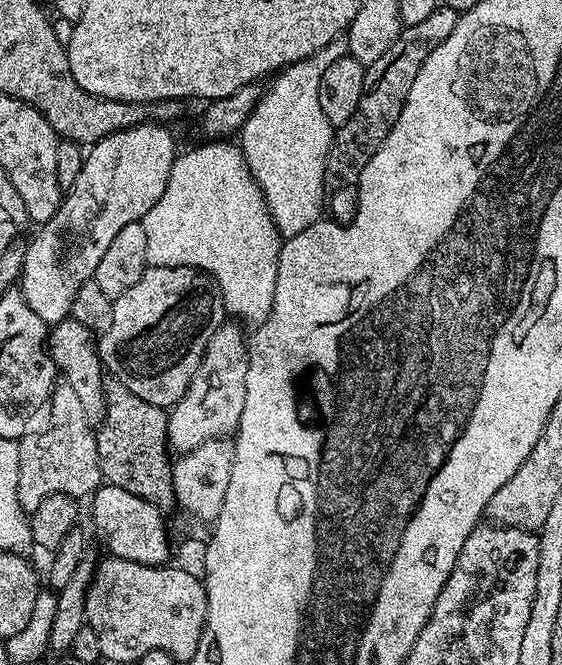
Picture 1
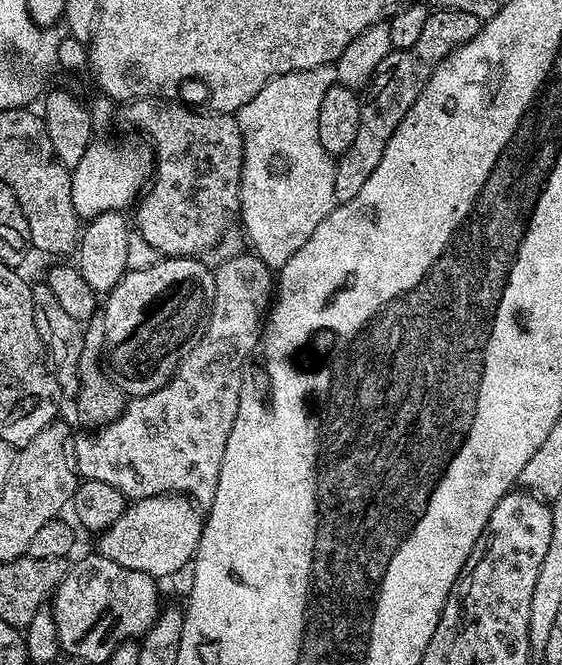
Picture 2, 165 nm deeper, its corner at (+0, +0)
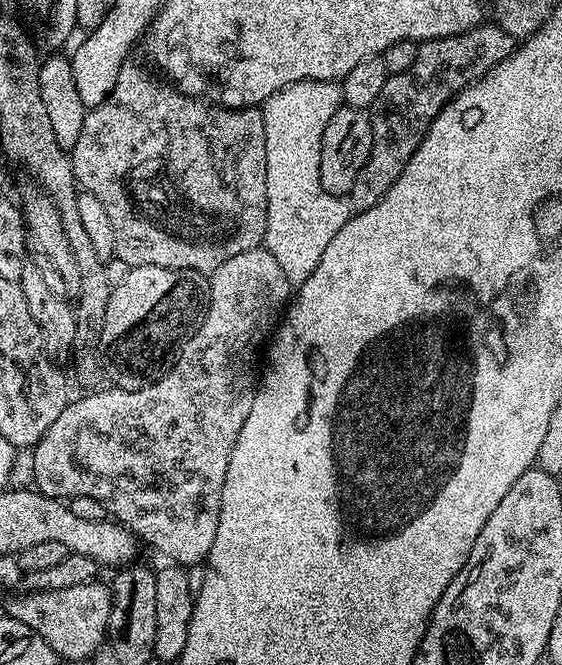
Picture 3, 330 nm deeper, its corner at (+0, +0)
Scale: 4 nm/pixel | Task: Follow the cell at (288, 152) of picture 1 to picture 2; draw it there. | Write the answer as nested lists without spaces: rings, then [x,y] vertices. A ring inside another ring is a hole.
[[[323,64],[310,70],[282,74],[266,82],[266,86],[262,86],[262,90],[258,90],[258,94],[254,94],[250,102],[246,102],[246,106],[234,113],[244,142],[238,220],[241,225],[244,223],[244,232],[252,243],[251,251],[273,270],[286,266],[291,256],[297,250],[302,250],[302,245],[309,240],[310,234],[318,230],[318,222],[322,222],[322,218],[326,218],[336,209],[336,160],[325,150],[322,142],[318,142],[318,110],[322,106],[326,90],[330,90],[335,83],[335,64]]]

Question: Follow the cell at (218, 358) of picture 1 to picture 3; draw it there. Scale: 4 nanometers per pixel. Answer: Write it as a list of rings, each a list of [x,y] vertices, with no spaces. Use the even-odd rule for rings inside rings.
[[[261,246],[259,248],[251,248],[246,250],[242,254],[234,254],[234,258],[230,258],[226,262],[222,262],[222,266],[218,266],[210,276],[210,283],[212,289],[210,290],[210,306],[208,307],[208,313],[206,318],[196,327],[195,332],[180,345],[178,351],[175,353],[174,359],[171,361],[170,367],[159,380],[152,381],[151,384],[146,384],[142,388],[118,388],[115,386],[108,386],[105,392],[94,392],[98,390],[92,390],[89,396],[84,396],[81,400],[73,399],[66,406],[66,410],[62,410],[62,414],[58,414],[58,419],[50,425],[50,430],[46,430],[44,437],[38,441],[37,444],[31,449],[30,455],[32,455],[32,476],[36,479],[35,487],[39,491],[43,492],[46,496],[55,496],[57,498],[71,498],[74,496],[89,496],[90,498],[98,498],[103,502],[109,510],[109,513],[119,523],[123,524],[125,528],[131,529],[135,532],[137,537],[141,541],[144,540],[152,548],[157,548],[165,557],[165,561],[181,566],[193,566],[192,564],[203,565],[207,561],[210,554],[210,546],[214,546],[214,538],[218,534],[218,518],[220,517],[220,511],[222,510],[222,486],[226,482],[226,466],[230,466],[230,454],[234,450],[234,442],[238,442],[238,434],[242,434],[242,422],[246,422],[246,418],[250,414],[250,406],[254,406],[254,394],[256,393],[256,386],[258,383],[258,364],[256,368],[256,351],[265,347],[266,341],[271,337],[278,321],[281,319],[282,313],[285,311],[286,305],[289,303],[290,297],[294,292],[294,285],[286,278],[286,270],[282,270],[282,266],[278,266],[278,262],[274,259],[274,254],[270,254],[267,248]]]

